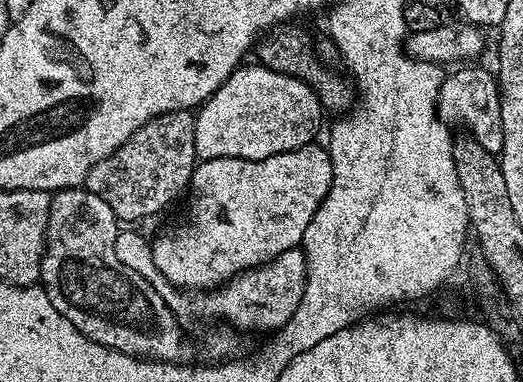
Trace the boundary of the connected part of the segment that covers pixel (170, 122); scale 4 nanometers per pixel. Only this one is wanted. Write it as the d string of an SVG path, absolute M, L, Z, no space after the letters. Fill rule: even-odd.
M192 110L172 111L163 113L159 117L149 119L147 125L135 129L115 153L103 157L87 173L84 181L84 188L107 201L111 209L117 214L118 220L125 219L145 219L148 215L157 215L181 190L190 186L193 178L193 168L197 166L199 160L195 153L195 115Z

